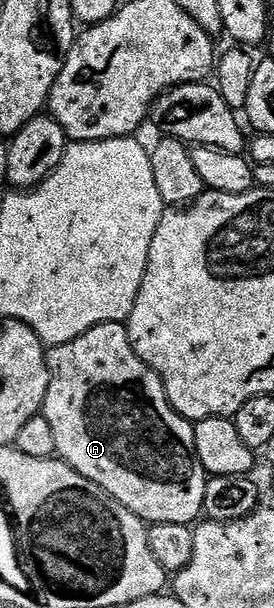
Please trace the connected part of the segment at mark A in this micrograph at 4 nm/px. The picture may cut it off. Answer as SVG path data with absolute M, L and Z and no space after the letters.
M123 323L98 325L94 329L82 333L82 337L78 337L66 345L58 345L57 347L51 348L51 350L48 351L48 371L52 375L52 380L46 389L46 401L44 402L42 414L46 417L46 421L50 421L50 429L54 432L56 455L63 459L64 462L69 463L78 473L82 473L82 477L86 477L91 483L101 487L111 499L116 499L123 507L134 512L138 518L144 520L145 524L195 524L197 520L201 518L204 510L206 485L210 478L208 472L205 471L202 465L202 461L198 461L198 457L196 456L195 426L193 426L189 420L183 419L183 417L174 410L166 397L164 386L158 377L158 373L154 373L154 369L150 369L146 365L146 361L142 361L142 357L138 357L138 353L134 353L134 349L128 340L127 326Z

